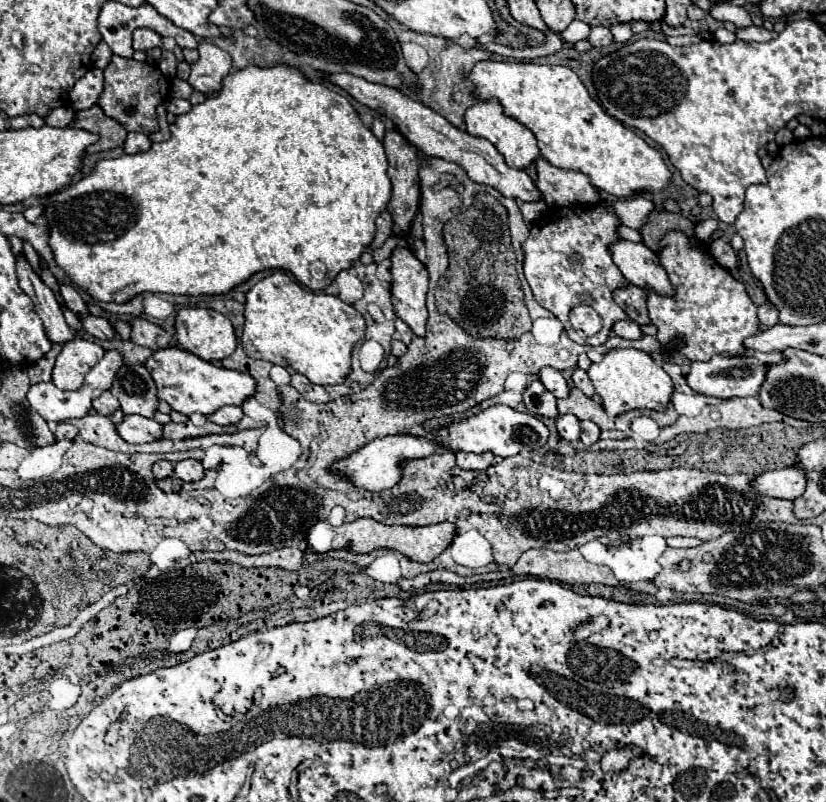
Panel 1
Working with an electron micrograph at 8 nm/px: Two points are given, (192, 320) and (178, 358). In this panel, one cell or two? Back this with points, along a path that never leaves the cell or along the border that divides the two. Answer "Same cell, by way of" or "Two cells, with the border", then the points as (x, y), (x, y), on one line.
Two cells, with the border (177, 345), (180, 346), (180, 348), (186, 349), (187, 351), (189, 351), (189, 353), (197, 355), (197, 357), (200, 357), (205, 361), (219, 363)

